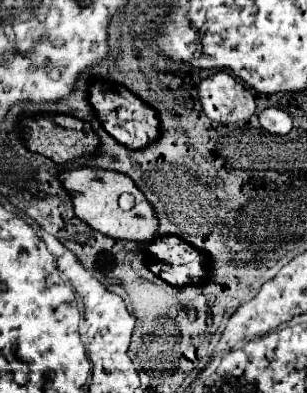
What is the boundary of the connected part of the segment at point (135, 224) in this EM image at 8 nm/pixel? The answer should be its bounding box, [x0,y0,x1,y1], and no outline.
[59,166,157,242]

